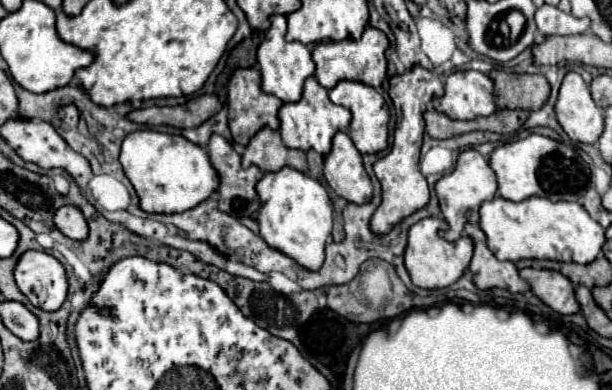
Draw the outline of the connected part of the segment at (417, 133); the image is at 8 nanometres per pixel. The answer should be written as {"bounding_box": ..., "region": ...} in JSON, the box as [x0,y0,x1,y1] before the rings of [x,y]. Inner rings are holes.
{"bounding_box":[370,67,444,235],"region":[[[414,67],[410,73],[396,75],[390,79],[390,97],[396,107],[396,129],[394,129],[394,143],[390,153],[384,159],[378,159],[374,163],[374,173],[380,179],[382,185],[382,203],[374,211],[370,219],[370,229],[374,235],[386,235],[394,225],[400,225],[402,219],[416,213],[418,209],[426,207],[430,201],[430,189],[426,185],[426,177],[418,169],[418,157],[422,147],[422,135],[424,135],[424,111],[428,107],[428,101],[435,96],[441,97],[444,93],[443,80],[422,67]]]}

